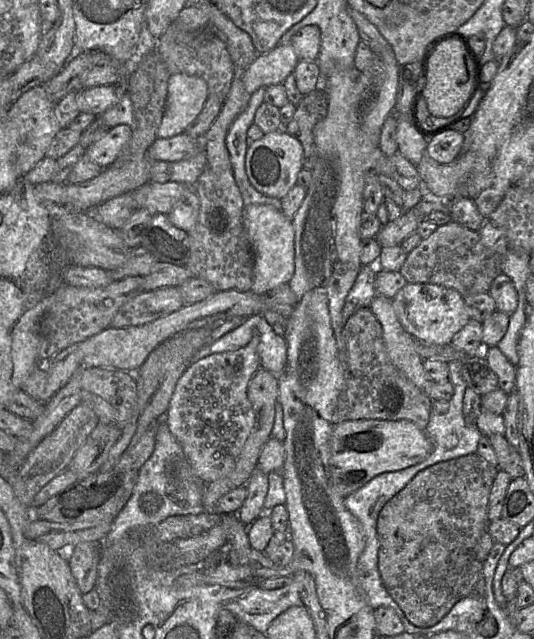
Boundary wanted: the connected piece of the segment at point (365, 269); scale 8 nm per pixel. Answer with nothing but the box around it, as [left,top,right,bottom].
[342,260,381,323]

